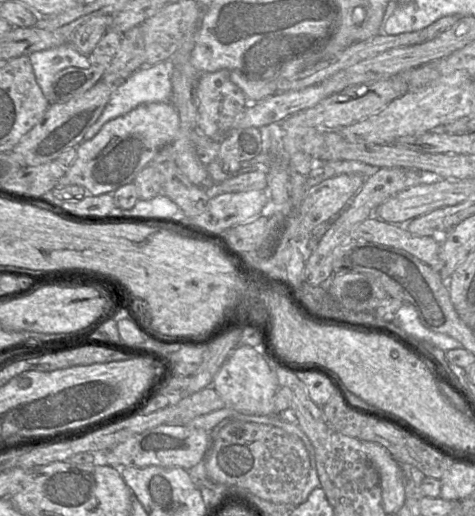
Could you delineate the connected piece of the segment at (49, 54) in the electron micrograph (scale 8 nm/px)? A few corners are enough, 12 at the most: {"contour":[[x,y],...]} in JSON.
{"contour":[[71,43],[29,55],[47,99],[55,76],[67,67],[89,68]]}

